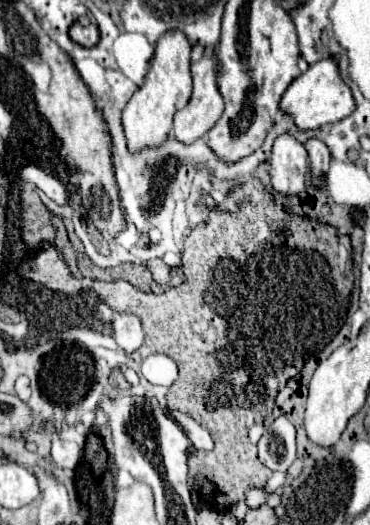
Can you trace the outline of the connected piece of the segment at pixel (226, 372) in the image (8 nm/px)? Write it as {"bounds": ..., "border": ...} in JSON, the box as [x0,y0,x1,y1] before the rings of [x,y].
{"bounds":[20,177,354,509],"border":[[[252,177],[226,197],[224,211],[212,211],[208,223],[188,235],[182,253],[186,281],[164,293],[142,293],[126,281],[102,283],[76,279],[54,247],[42,249],[26,259],[20,265],[20,275],[68,295],[92,287],[114,311],[140,317],[144,343],[132,357],[140,361],[146,355],[164,353],[176,361],[180,375],[166,395],[166,407],[186,413],[206,427],[214,439],[214,451],[192,453],[192,457],[188,457],[190,481],[196,487],[200,485],[204,497],[216,503],[218,509],[228,509],[228,505],[244,499],[250,487],[264,487],[272,477],[272,471],[258,461],[256,453],[246,453],[248,429],[272,413],[278,391],[284,389],[286,383],[302,371],[304,363],[314,353],[322,351],[346,323],[354,289],[352,269],[354,259],[348,235],[338,235],[336,227],[310,219],[308,215],[286,211],[284,205],[274,201],[262,181]]]}

